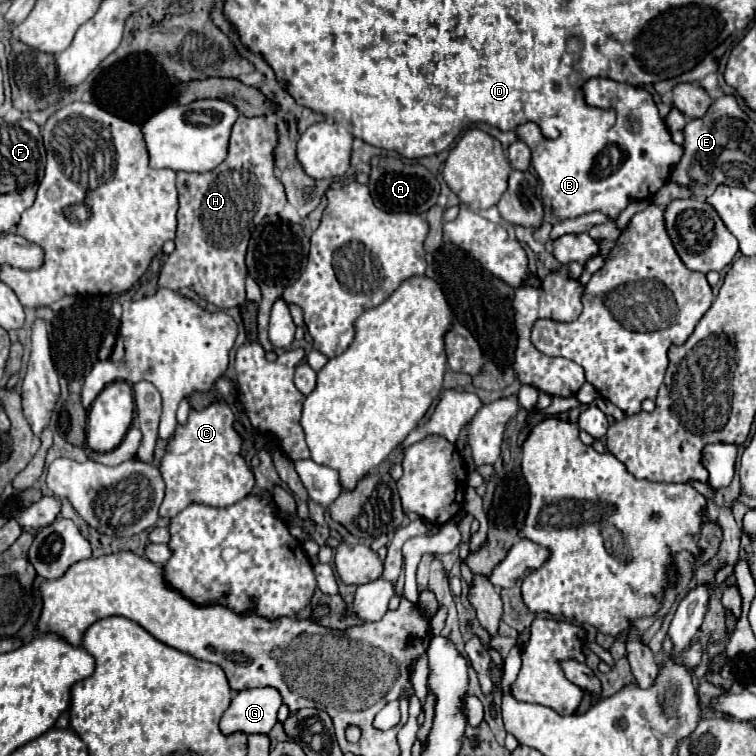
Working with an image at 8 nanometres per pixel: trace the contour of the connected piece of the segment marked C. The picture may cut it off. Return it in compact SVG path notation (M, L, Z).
M213 402L203 410L191 408L187 422L175 428L159 460L159 472L165 482L165 498L159 508L161 518L173 518L191 502L225 508L253 490L255 476L241 456L243 440L233 422L231 408L225 402Z

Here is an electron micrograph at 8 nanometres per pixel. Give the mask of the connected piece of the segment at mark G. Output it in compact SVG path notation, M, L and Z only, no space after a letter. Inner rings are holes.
M253 688L241 690L233 694L231 706L225 710L219 728L225 736L243 732L243 734L269 734L269 730L277 724L277 710L281 706L281 694L275 688Z

